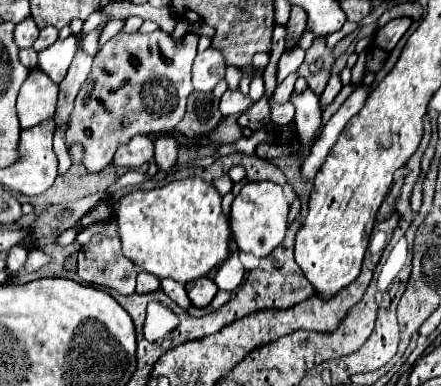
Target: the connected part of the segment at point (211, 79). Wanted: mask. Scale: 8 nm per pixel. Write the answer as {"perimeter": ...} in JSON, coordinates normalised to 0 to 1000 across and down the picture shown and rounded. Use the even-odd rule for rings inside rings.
{"perimeter":[[[474,122],[469,132],[451,137],[438,163],[438,231],[456,241],[478,241],[483,225],[510,199],[510,163],[506,142]]]}

